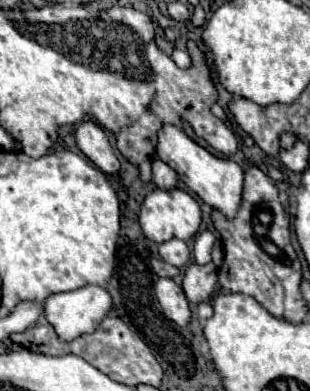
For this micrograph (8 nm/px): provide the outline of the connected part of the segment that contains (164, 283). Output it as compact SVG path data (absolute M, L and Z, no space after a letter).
M159 278L157 286L155 286L155 294L157 300L163 308L163 314L173 320L179 326L187 326L191 320L191 310L189 310L189 302L183 294L183 288L171 280L171 278Z

